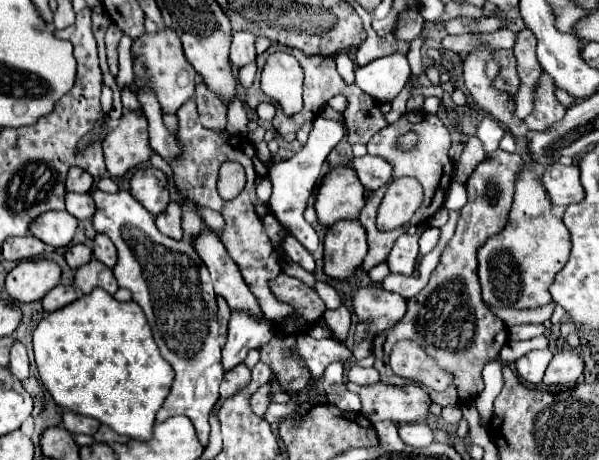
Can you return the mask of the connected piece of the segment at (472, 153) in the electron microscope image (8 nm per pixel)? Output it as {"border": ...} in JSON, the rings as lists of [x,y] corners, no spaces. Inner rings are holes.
{"border":[[[476,135],[469,137],[459,161],[455,164],[454,180],[466,183],[475,167],[485,159],[485,151]]]}

